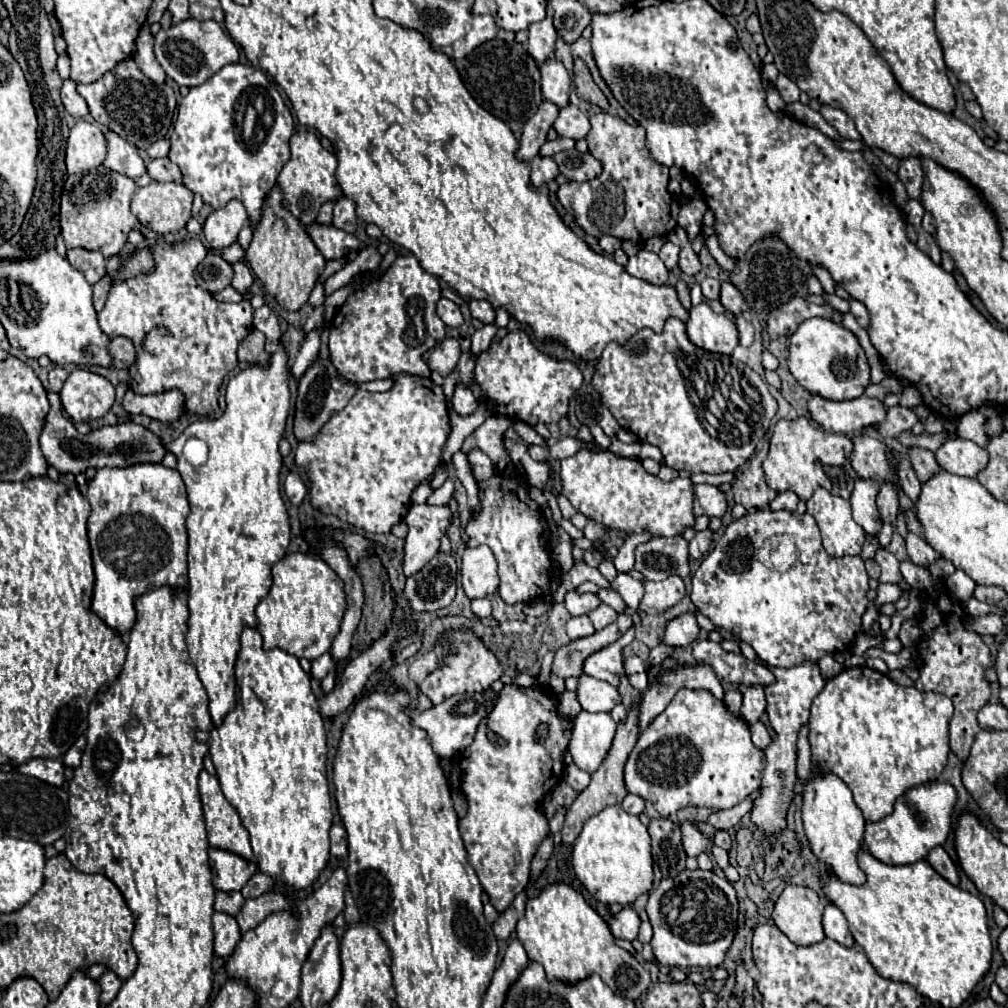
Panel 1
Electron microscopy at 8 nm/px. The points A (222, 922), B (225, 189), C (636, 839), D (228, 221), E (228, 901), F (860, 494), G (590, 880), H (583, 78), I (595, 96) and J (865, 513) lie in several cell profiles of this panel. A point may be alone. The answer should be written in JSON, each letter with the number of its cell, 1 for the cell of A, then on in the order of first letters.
{"A":1,"B":2,"C":3,"D":4,"E":5,"F":6,"G":3,"H":7,"I":7,"J":6}

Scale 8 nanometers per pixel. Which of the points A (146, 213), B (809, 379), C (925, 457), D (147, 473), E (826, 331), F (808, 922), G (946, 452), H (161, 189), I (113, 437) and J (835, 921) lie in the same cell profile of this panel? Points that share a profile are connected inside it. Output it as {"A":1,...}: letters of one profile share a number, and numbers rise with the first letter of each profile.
{"A":1,"B":2,"C":3,"D":4,"E":2,"F":5,"G":6,"H":1,"I":7,"J":8}

